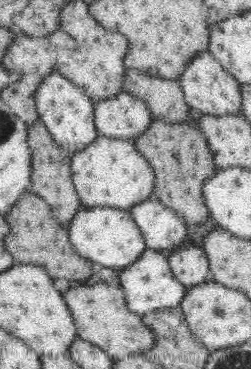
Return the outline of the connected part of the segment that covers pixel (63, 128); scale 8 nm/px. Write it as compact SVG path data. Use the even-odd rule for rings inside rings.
M56 70L43 78L39 84L39 89L35 92L35 105L39 120L45 124L54 141L71 153L92 144L100 136L94 122L94 102L86 96L84 89L76 86Z

